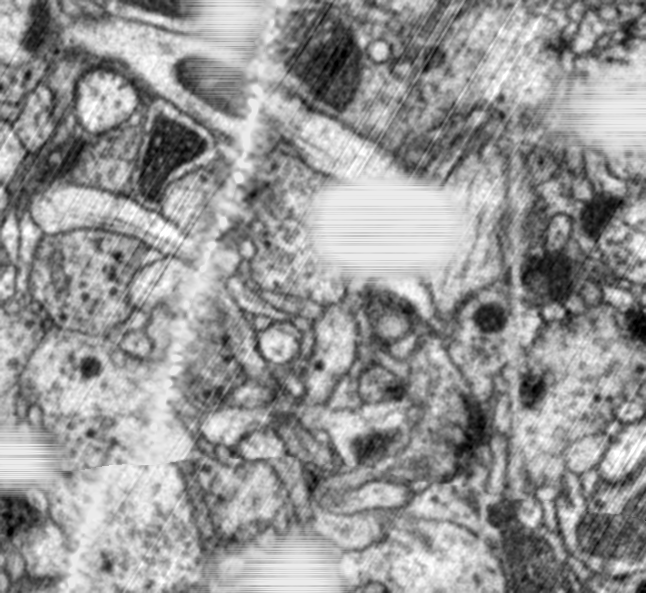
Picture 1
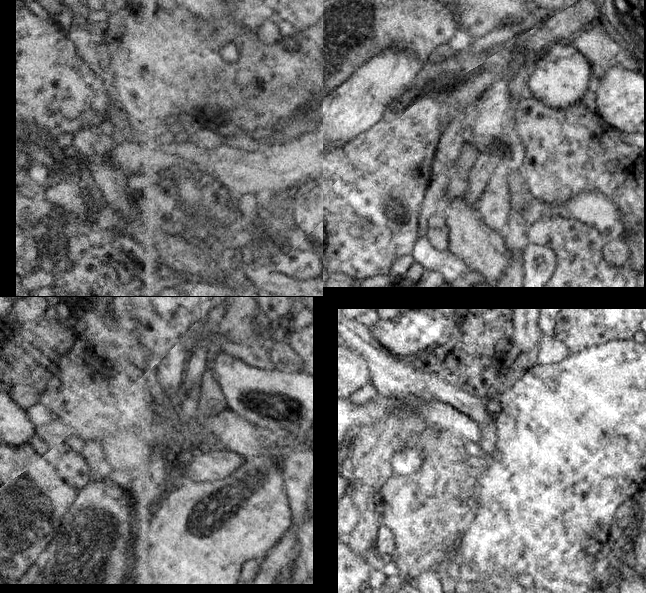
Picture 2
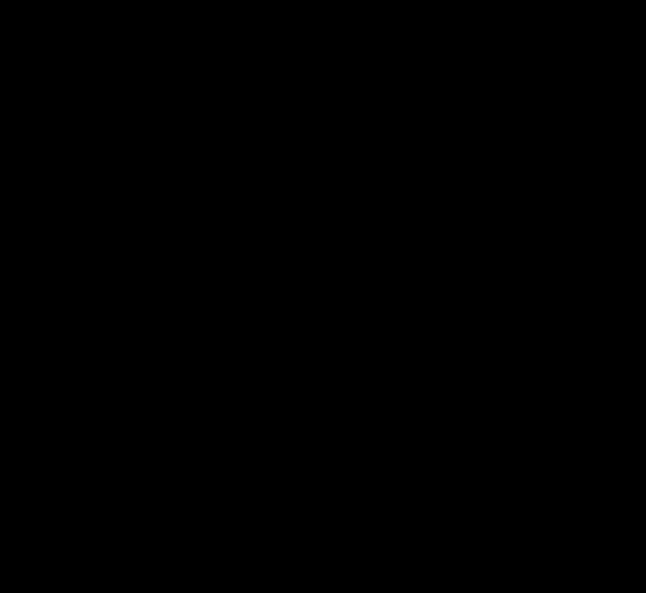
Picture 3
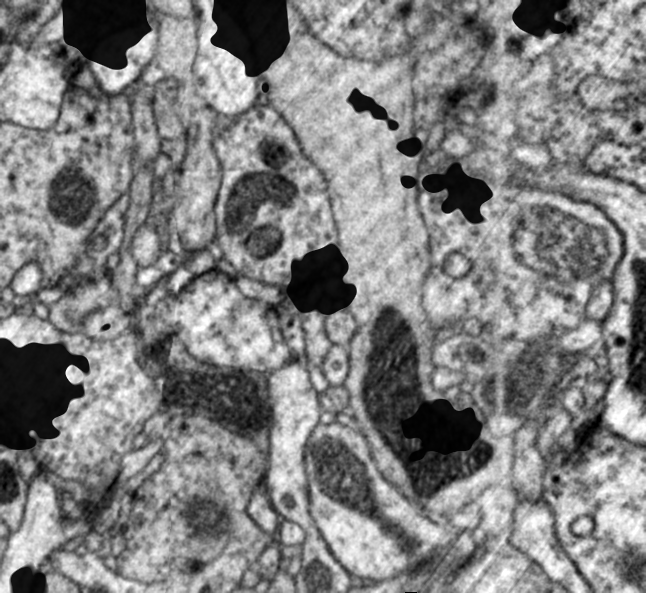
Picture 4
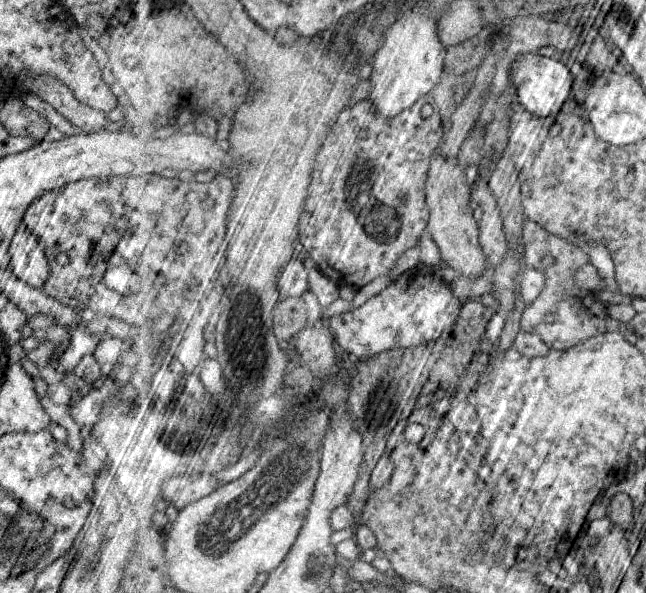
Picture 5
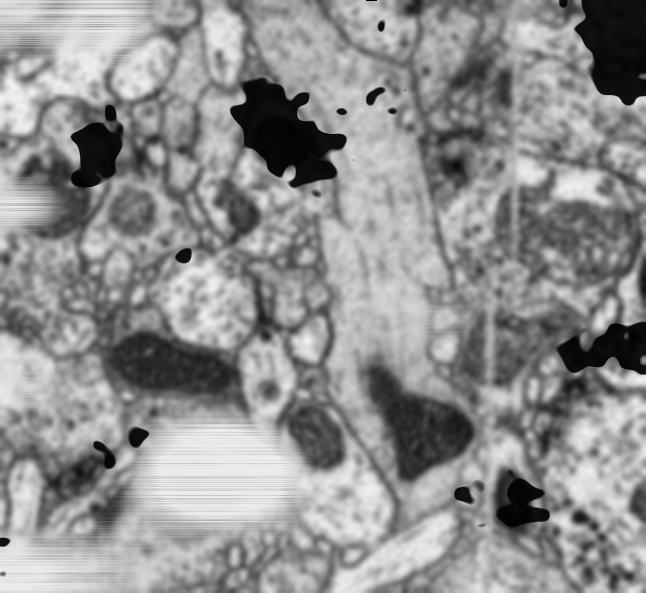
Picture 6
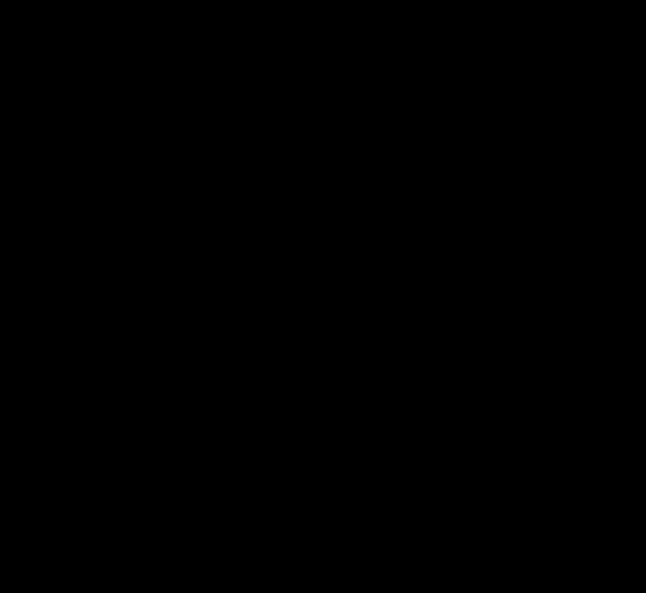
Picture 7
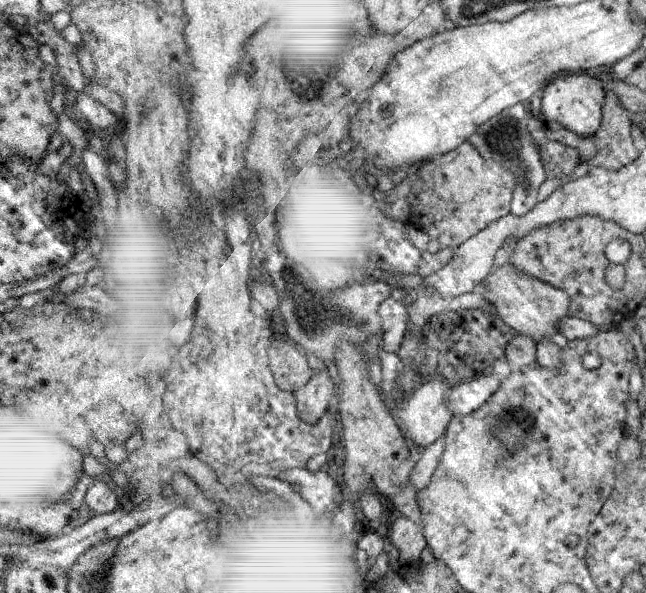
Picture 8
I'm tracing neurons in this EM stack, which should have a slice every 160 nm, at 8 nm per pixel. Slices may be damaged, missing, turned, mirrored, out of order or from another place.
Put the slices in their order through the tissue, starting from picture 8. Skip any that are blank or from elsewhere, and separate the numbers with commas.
8, 1, 2, 5, 4, 6

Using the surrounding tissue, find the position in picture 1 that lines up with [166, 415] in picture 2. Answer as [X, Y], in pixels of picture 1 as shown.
[491, 444]

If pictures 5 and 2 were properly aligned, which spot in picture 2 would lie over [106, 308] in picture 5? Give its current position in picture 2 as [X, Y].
[86, 306]

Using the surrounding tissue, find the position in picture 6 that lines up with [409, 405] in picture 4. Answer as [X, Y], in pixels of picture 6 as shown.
[398, 382]

